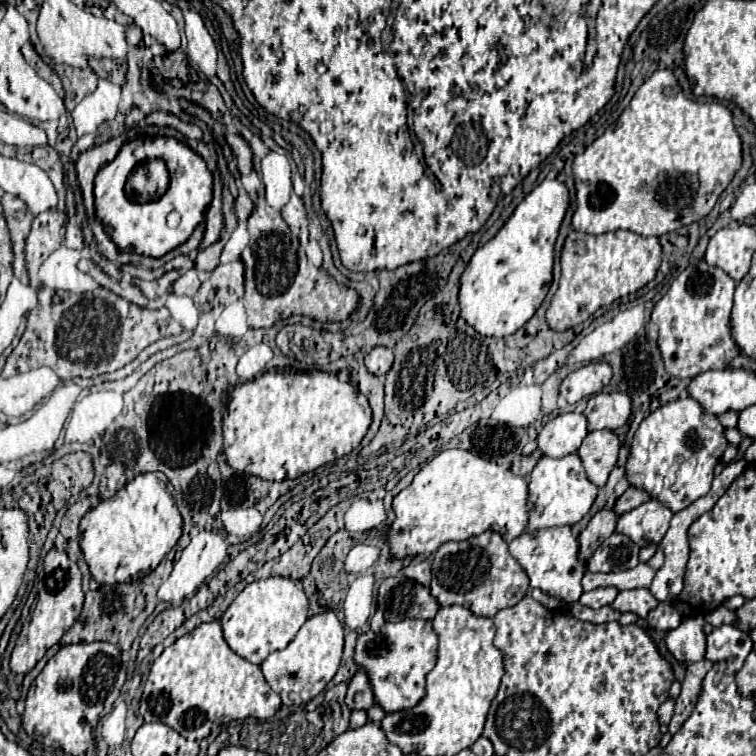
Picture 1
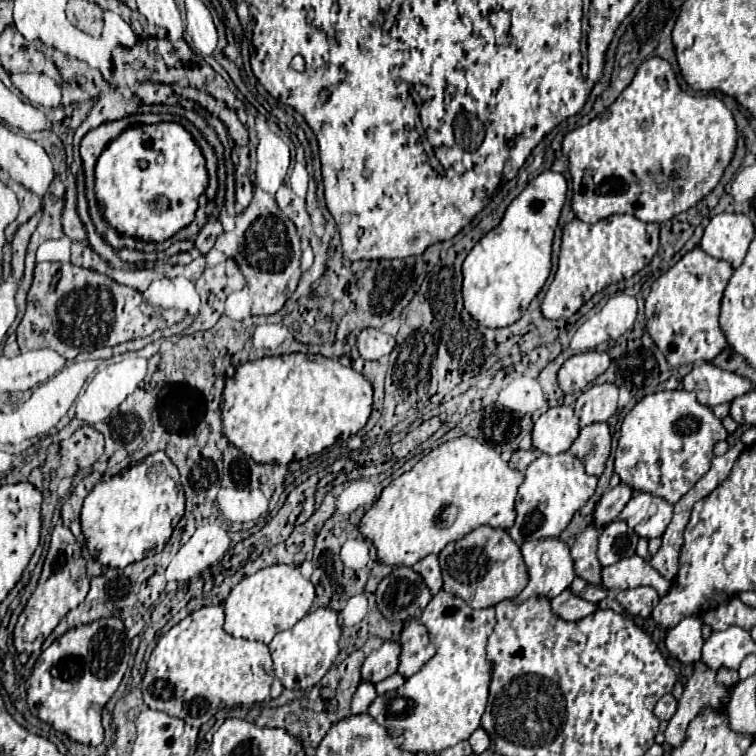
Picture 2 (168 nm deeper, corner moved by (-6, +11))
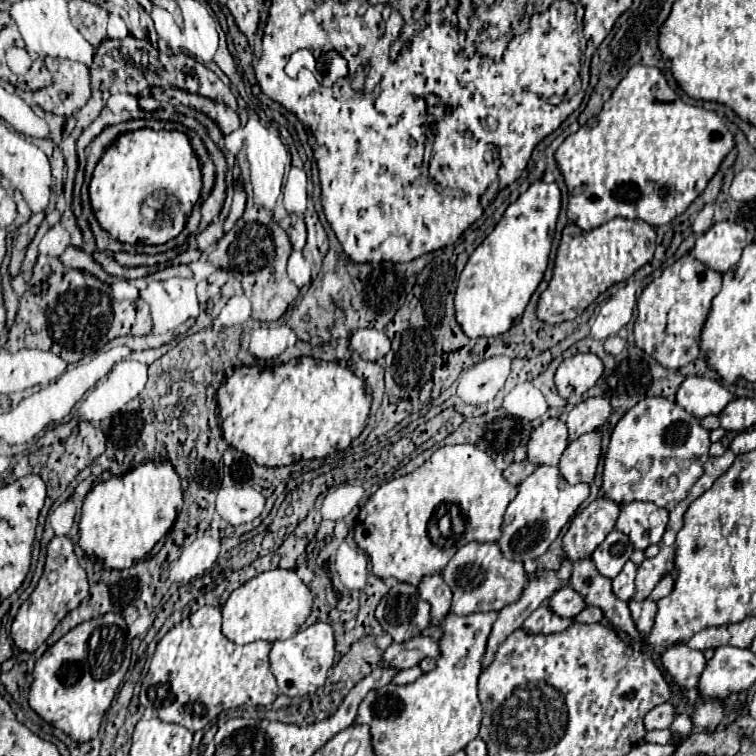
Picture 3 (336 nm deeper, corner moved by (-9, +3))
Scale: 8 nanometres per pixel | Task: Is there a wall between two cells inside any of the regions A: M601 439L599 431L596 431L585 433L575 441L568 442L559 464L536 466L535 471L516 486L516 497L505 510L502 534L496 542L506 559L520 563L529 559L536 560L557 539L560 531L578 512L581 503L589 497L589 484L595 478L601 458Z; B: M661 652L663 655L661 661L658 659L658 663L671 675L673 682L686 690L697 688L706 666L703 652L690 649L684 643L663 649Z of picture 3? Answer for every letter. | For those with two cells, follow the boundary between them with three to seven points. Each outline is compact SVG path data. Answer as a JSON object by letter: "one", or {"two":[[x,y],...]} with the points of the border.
{"A":{"two":[[555,466],[558,468],[558,474],[568,483],[585,482],[588,484]]},"B":"one"}

